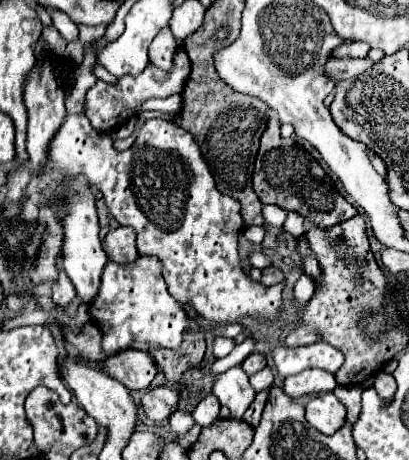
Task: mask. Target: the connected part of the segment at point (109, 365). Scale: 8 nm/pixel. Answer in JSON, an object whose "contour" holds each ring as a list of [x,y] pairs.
{"contour":[[[127,349],[103,361],[103,367],[109,377],[125,383],[127,389],[147,389],[157,375],[153,359],[139,349]]]}

